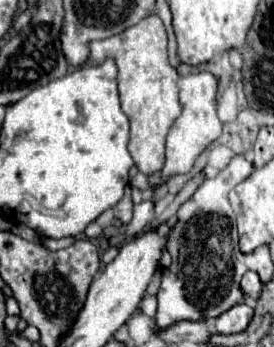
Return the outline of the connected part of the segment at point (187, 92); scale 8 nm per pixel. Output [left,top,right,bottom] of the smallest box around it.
[149,72,221,186]

